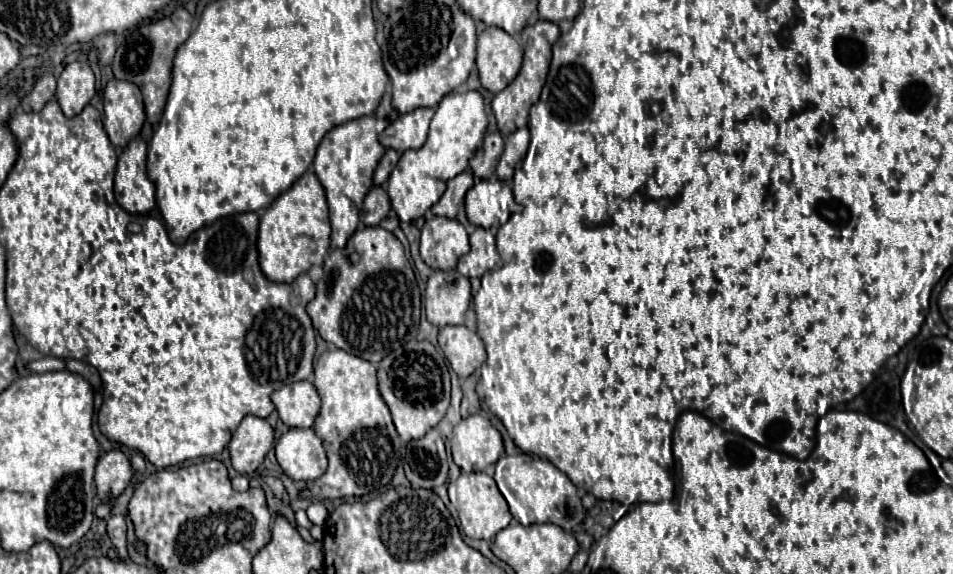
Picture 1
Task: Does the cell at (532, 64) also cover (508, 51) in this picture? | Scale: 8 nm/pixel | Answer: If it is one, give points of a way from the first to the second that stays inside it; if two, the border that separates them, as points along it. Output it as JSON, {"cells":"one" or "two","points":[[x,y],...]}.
{"cells":"two","points":[[494,95],[504,90],[516,78],[521,69],[523,51],[518,38]]}

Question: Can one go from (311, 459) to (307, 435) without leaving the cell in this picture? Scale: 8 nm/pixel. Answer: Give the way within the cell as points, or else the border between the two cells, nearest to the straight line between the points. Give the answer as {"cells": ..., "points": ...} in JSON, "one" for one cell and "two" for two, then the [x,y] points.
{"cells":"one","points":[[304,449]]}

